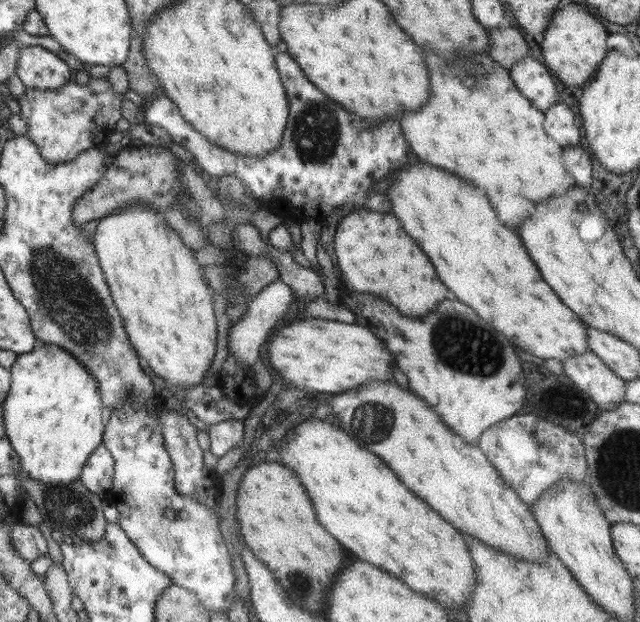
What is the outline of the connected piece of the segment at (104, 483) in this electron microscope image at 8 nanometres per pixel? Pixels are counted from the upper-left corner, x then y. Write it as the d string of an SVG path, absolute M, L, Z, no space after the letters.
M101 444L87 456L78 479L89 492L103 500L109 493L113 473L114 460Z

